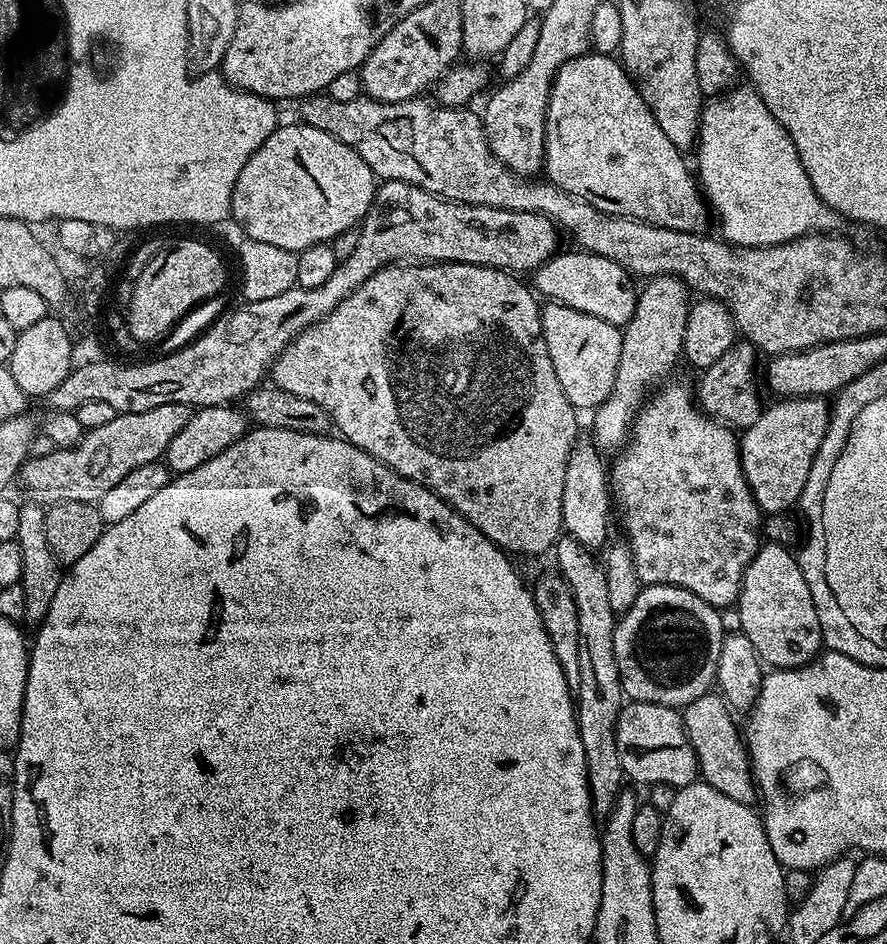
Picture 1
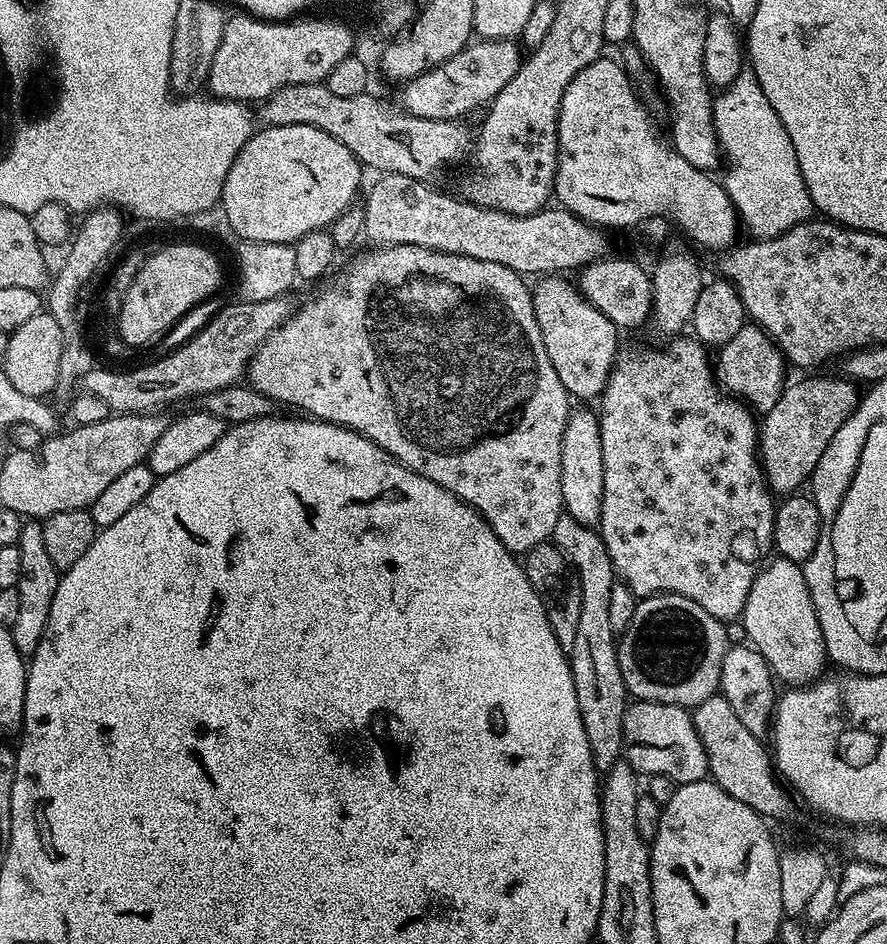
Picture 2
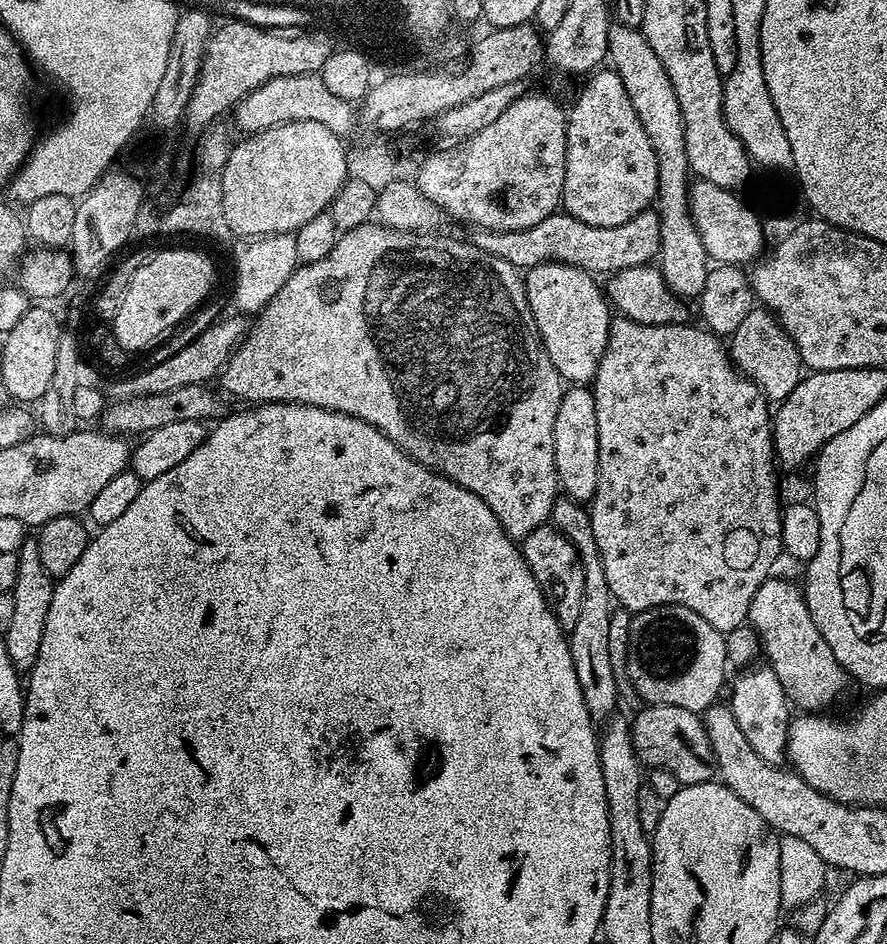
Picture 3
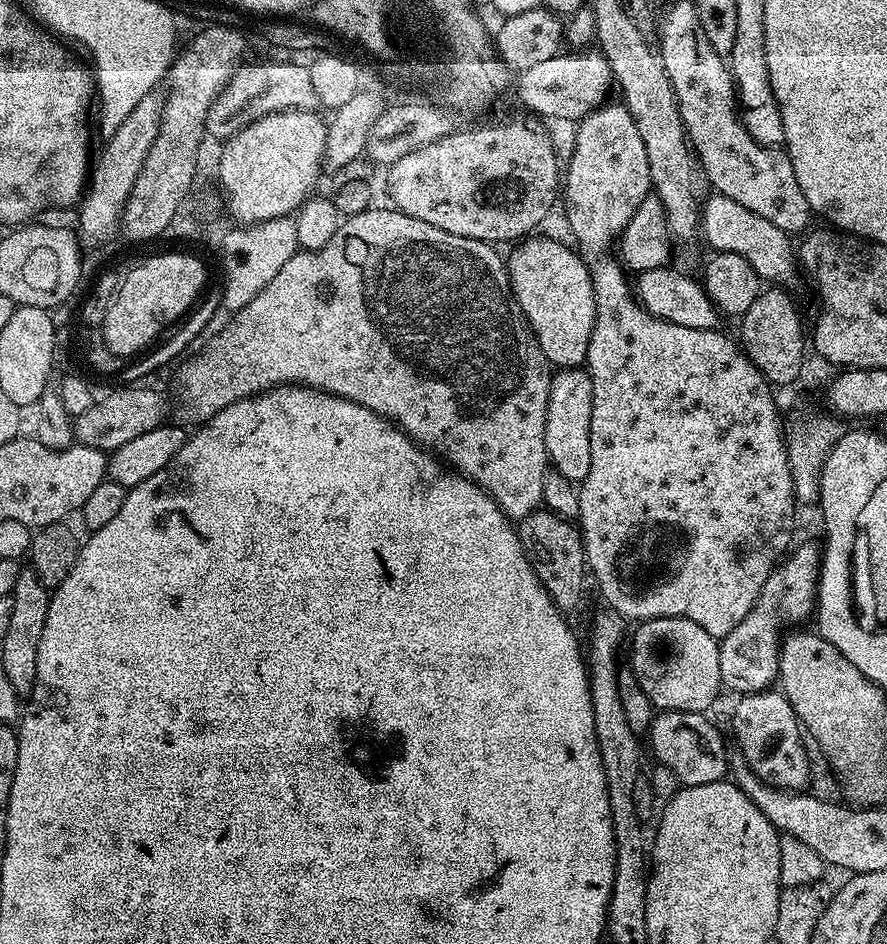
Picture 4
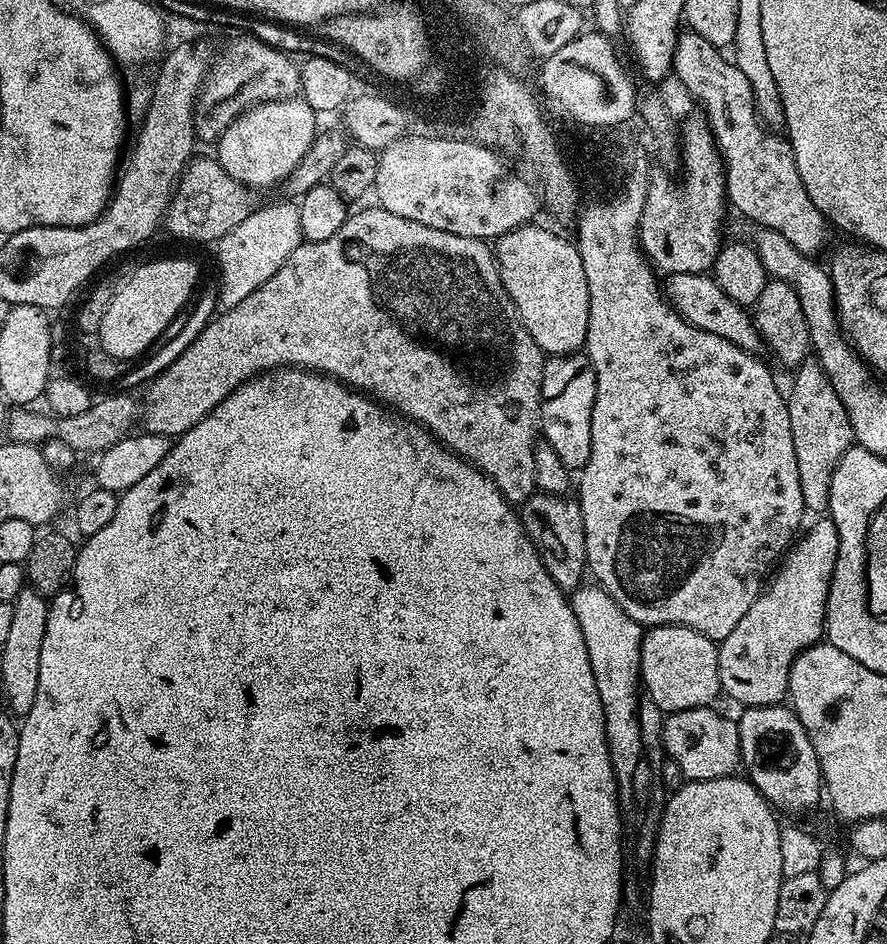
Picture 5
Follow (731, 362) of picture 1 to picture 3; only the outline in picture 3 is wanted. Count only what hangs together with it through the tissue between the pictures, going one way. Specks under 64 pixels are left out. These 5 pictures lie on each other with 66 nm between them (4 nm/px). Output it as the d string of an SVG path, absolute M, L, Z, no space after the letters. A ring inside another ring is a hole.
M754 306L750 314L746 314L746 319L739 324L738 330L732 332L730 355L737 372L755 382L772 402L786 399L790 390L794 390L794 386L798 386L798 382L806 375L798 346L794 346L790 334L784 332L775 314L763 306Z

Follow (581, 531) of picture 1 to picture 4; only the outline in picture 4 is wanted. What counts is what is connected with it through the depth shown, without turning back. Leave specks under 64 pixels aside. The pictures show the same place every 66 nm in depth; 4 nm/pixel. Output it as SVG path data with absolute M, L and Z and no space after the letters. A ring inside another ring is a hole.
M583 367L562 368L552 377L546 406L546 450L551 467L562 478L582 482L590 474L592 379Z

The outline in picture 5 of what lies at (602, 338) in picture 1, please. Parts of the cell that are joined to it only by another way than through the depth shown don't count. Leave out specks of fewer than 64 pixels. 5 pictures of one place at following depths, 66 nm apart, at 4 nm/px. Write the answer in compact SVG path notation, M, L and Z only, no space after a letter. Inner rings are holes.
M529 222L499 237L494 244L494 255L500 277L518 310L522 326L526 326L530 338L538 342L540 351L548 356L579 353L585 347L584 339L588 333L590 290L586 286L586 270L582 270L582 258L575 243L569 237L567 240L556 232L539 228L536 222Z

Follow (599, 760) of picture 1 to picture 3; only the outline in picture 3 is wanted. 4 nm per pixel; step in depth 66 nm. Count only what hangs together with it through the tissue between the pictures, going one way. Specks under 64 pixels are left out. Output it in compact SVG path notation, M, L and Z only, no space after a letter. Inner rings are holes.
M557 495L550 523L557 528L574 546L577 557L582 562L584 585L582 586L582 611L578 614L578 623L568 636L568 648L574 658L574 674L578 674L578 686L582 686L582 698L586 702L586 710L593 721L604 722L617 711L615 676L610 666L609 627L614 601L610 594L610 586L606 582L606 574L602 570L602 558L598 554L598 542L594 538L594 526L590 526L588 508L579 500L571 500L569 496Z

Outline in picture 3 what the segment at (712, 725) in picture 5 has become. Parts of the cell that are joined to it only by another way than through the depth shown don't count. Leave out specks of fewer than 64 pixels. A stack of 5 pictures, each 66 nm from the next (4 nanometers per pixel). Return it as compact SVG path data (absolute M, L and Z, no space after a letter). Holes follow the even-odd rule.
M665 704L644 706L636 713L637 716L630 720L632 745L636 755L648 768L670 770L682 786L707 784L717 775L716 755L710 746L703 719L697 713L682 710L682 706Z

